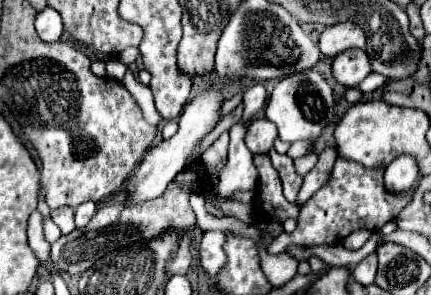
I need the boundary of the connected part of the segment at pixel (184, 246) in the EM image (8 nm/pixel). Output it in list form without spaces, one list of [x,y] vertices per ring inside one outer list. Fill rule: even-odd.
[[[186,231],[182,235],[182,241],[180,241],[180,247],[178,247],[178,253],[176,253],[174,261],[170,261],[170,265],[166,265],[168,275],[176,275],[176,273],[186,273],[188,271],[190,261],[192,261],[192,255],[190,255],[190,239],[192,239],[192,231]]]

